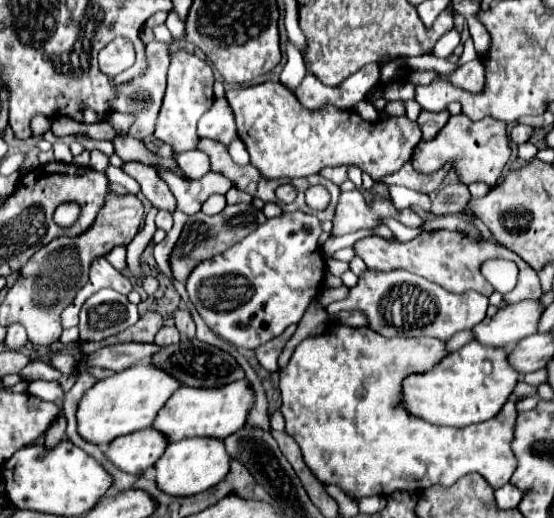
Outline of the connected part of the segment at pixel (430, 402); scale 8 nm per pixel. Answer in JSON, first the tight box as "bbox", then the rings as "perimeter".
{"bbox":[402,342,520,426],"perimeter":[[[470,342],[464,348],[448,354],[434,370],[406,378],[402,402],[414,416],[422,416],[438,426],[470,426],[494,418],[514,392],[520,374],[508,362],[506,348],[484,346]]]}

